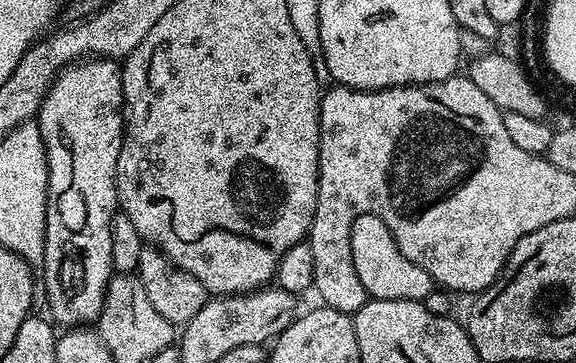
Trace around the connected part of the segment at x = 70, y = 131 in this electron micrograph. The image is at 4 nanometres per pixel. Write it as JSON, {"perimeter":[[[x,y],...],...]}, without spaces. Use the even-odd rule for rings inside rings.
{"perimeter":[[[92,56],[60,70],[39,105],[37,125],[47,157],[47,215],[41,285],[47,292],[50,317],[60,327],[75,328],[98,319],[107,283],[113,277],[111,221],[119,205],[115,177],[117,156],[121,156],[123,143],[123,71],[120,63],[113,58]]]}

